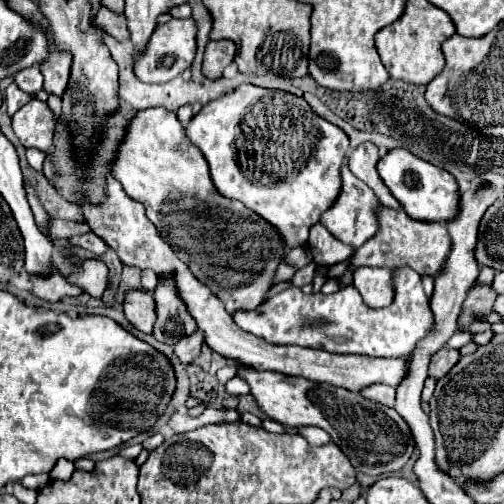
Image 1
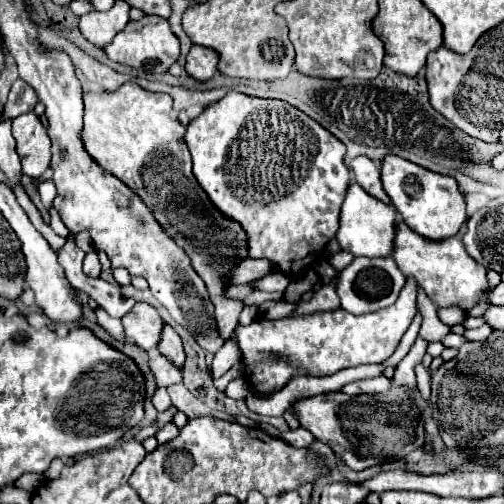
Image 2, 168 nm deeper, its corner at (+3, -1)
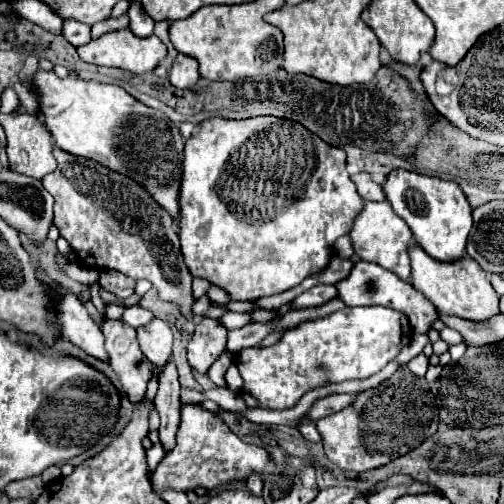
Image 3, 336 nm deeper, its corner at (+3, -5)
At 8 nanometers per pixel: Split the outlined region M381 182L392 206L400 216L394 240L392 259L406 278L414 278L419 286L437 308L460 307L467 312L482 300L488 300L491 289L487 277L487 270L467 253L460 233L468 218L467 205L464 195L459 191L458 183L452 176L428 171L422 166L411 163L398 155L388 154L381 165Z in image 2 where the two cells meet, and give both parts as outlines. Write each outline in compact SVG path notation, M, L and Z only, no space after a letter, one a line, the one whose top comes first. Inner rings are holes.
M388 154L381 165L381 182L400 221L409 229L432 241L449 239L462 233L468 218L464 195L452 176L428 171L398 155Z
M402 221L397 224L397 231L394 240L394 250L392 259L396 261L398 268L406 278L414 278L419 286L437 308L460 307L461 310L467 312L482 300L488 300L491 296L491 289L487 277L487 270L480 265L470 254L467 253L464 243L462 243L460 235L443 239L440 241L432 241L426 239L422 235L409 229Z

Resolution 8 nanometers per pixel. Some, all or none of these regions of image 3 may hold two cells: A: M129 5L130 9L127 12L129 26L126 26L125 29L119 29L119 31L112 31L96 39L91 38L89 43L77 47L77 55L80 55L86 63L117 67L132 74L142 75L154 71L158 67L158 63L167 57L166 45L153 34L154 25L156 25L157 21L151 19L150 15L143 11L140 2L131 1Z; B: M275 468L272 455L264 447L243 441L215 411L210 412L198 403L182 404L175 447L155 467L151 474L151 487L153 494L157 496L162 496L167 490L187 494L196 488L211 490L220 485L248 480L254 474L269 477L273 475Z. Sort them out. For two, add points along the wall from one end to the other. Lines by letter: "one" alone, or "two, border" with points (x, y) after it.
A: two, border (129, 25), (129, 29), (140, 37), (147, 37), (152, 34)
B: one

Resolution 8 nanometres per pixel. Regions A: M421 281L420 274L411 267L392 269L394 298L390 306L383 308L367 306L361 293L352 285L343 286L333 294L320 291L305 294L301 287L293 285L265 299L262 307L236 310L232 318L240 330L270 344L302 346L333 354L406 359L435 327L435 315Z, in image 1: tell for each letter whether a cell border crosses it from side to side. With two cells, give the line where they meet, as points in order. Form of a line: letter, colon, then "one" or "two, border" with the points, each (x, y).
A: one

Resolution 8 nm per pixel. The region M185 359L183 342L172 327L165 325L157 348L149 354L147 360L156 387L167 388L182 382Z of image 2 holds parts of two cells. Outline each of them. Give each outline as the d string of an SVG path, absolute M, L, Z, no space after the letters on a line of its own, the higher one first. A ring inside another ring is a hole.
M165 325L163 334L161 334L160 342L156 350L161 353L168 362L172 363L172 366L176 367L177 370L182 370L186 354L183 349L183 342L180 337L173 331L172 327Z
M156 349L149 354L147 365L152 372L156 387L167 388L169 385L182 382L183 371L172 366L172 363Z

